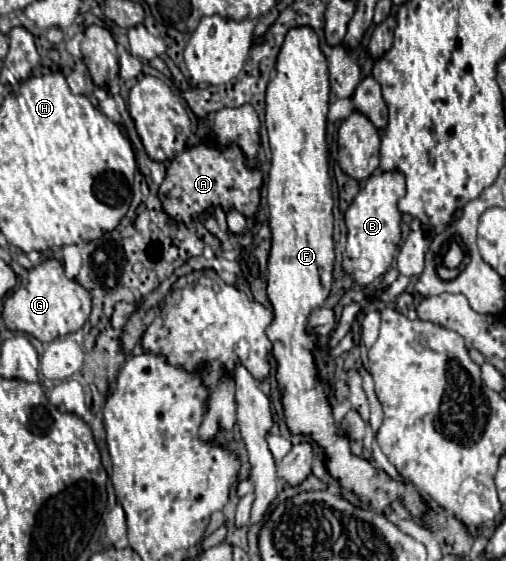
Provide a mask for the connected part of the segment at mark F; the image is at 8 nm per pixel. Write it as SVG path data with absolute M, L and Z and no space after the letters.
M294 27L286 33L286 39L280 47L280 53L278 53L278 61L276 61L276 75L270 79L268 83L268 89L266 89L266 127L268 127L268 135L270 135L270 149L272 149L272 167L270 167L270 173L268 173L268 209L270 209L270 227L272 227L272 251L270 251L270 259L268 259L268 299L274 307L274 321L272 325L268 327L268 337L274 345L272 353L274 357L278 359L278 369L276 369L276 377L278 377L278 385L282 387L282 403L284 403L284 415L286 415L286 425L292 433L304 433L304 435L312 435L314 441L318 441L318 445L324 447L326 455L328 455L328 471L338 477L338 481L342 483L342 487L346 489L352 489L354 493L358 493L364 501L370 503L370 507L374 511L386 511L390 501L392 499L398 499L404 503L404 507L410 511L412 517L420 517L424 511L426 511L426 505L424 505L424 499L420 497L420 491L412 485L412 483L398 483L394 479L390 479L386 473L378 471L372 467L370 461L362 459L362 457L356 457L350 453L350 447L348 447L348 441L346 437L340 435L340 431L336 429L334 425L334 417L332 417L332 409L328 405L328 387L322 385L318 379L316 379L316 367L314 367L314 357L312 357L312 349L314 349L314 341L316 337L312 337L310 333L306 333L306 321L308 321L308 315L316 309L316 307L322 307L322 303L326 301L328 293L330 293L330 287L332 287L332 267L334 267L334 241L332 241L332 181L330 181L330 175L328 175L328 147L326 147L326 115L328 115L328 105L330 105L330 77L328 77L328 63L326 63L326 57L320 49L320 39L316 35L316 31L312 27Z

